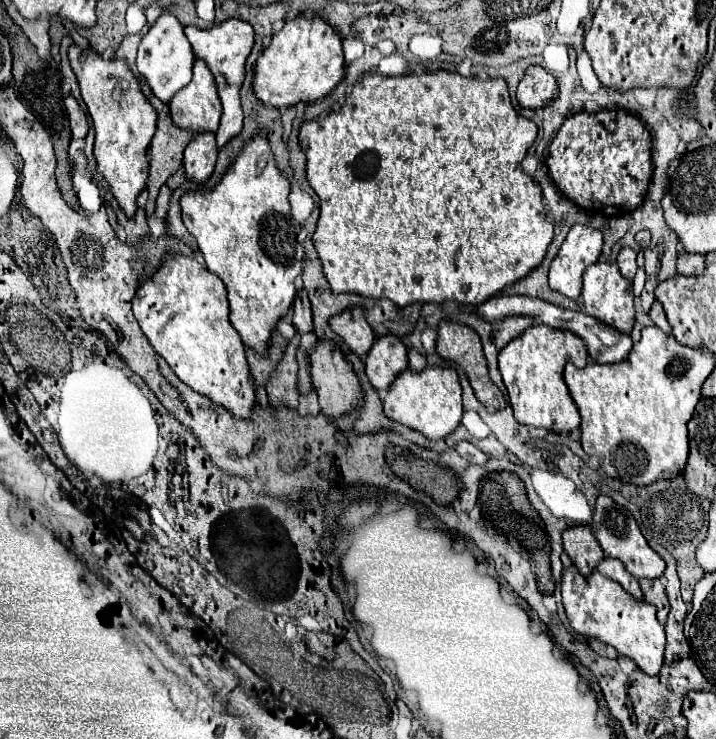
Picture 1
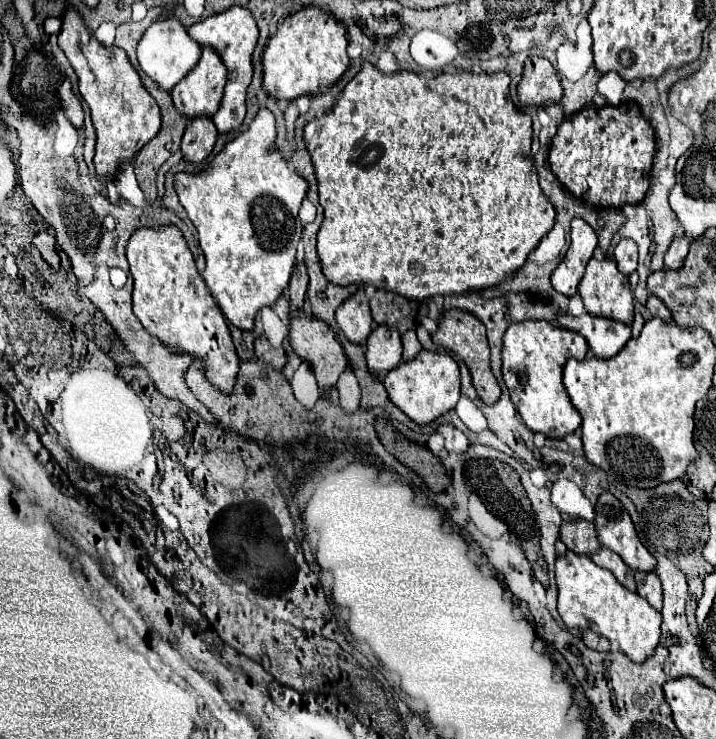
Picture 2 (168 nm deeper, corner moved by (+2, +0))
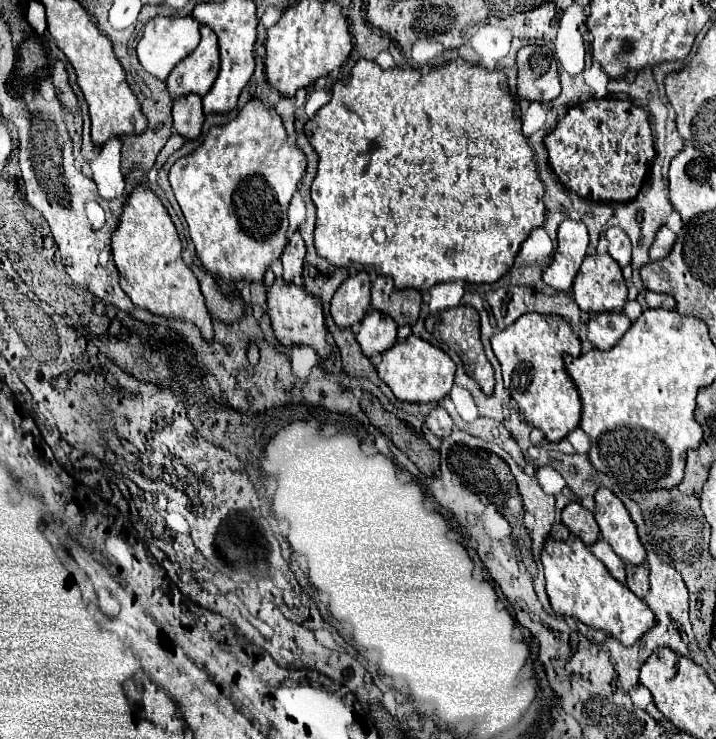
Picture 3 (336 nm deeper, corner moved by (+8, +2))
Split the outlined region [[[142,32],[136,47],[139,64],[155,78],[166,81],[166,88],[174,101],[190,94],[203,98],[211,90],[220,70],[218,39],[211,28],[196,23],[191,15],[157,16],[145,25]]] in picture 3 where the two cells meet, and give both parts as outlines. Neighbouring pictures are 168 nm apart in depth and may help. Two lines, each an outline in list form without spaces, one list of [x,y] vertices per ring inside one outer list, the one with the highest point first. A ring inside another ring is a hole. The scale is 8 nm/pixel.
[[[191,15],[185,17],[157,16],[145,25],[138,40],[136,54],[140,66],[155,78],[166,81],[171,70],[187,58],[200,42],[200,24],[193,20]]]
[[[200,25],[199,45],[171,70],[166,88],[174,101],[190,94],[203,98],[211,90],[219,70],[217,36],[211,28]]]

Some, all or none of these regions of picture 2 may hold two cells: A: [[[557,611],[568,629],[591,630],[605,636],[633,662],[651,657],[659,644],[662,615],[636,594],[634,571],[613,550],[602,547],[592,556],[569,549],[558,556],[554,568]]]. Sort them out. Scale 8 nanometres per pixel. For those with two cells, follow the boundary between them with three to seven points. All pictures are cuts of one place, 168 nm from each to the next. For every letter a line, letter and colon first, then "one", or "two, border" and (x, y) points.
A: two, border (589, 557), (601, 568), (607, 569), (626, 589), (635, 592)

